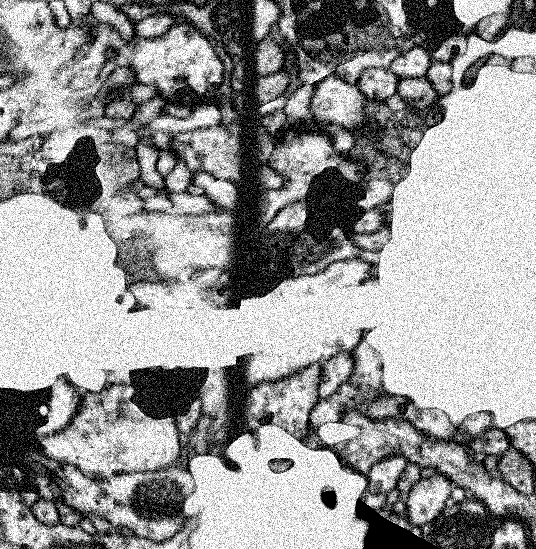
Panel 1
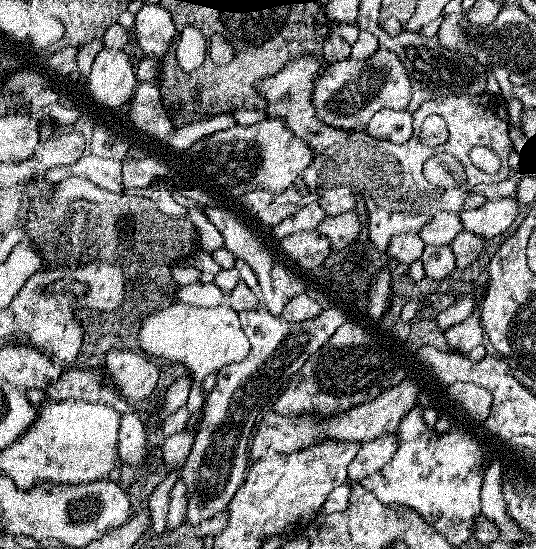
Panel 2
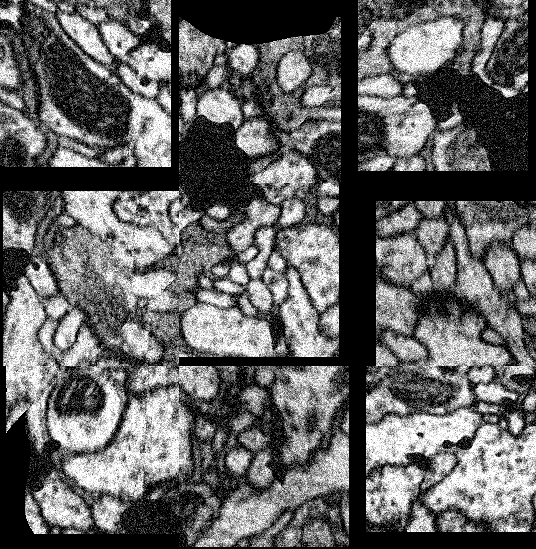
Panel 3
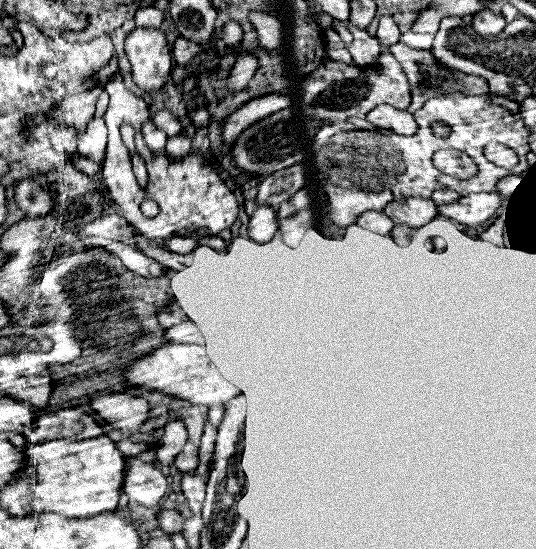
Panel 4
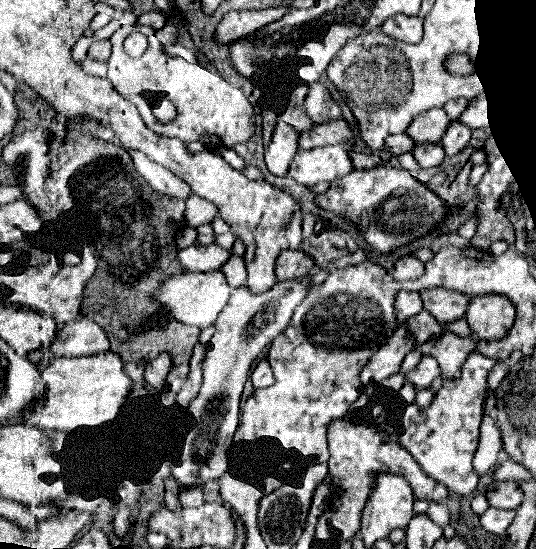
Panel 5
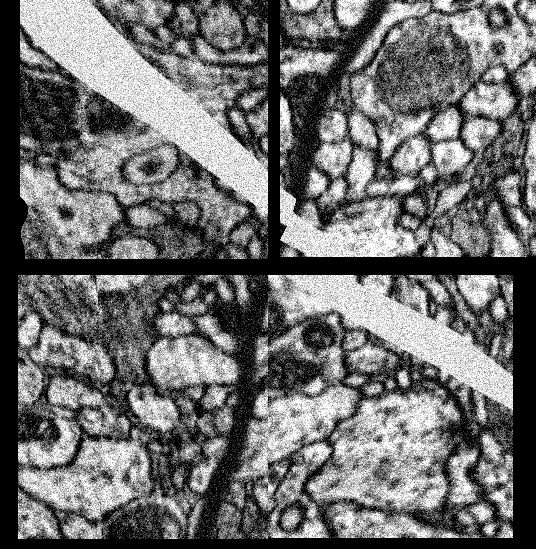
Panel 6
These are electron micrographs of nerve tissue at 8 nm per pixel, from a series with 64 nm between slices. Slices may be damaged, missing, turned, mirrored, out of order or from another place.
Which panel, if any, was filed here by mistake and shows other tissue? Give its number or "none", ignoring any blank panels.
none

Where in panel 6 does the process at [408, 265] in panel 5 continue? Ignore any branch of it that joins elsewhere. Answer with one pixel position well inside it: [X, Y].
[377, 284]

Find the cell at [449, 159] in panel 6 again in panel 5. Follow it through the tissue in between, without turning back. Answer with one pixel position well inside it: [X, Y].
[428, 156]

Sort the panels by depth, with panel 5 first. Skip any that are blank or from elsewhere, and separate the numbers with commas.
5, 4, 2, 1, 3, 6

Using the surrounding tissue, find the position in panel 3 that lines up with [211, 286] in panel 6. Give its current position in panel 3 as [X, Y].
[238, 269]

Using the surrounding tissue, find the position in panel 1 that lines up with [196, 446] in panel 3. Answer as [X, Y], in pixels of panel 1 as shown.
[176, 431]

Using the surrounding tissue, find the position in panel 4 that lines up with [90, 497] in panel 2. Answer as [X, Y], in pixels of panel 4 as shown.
[90, 531]

